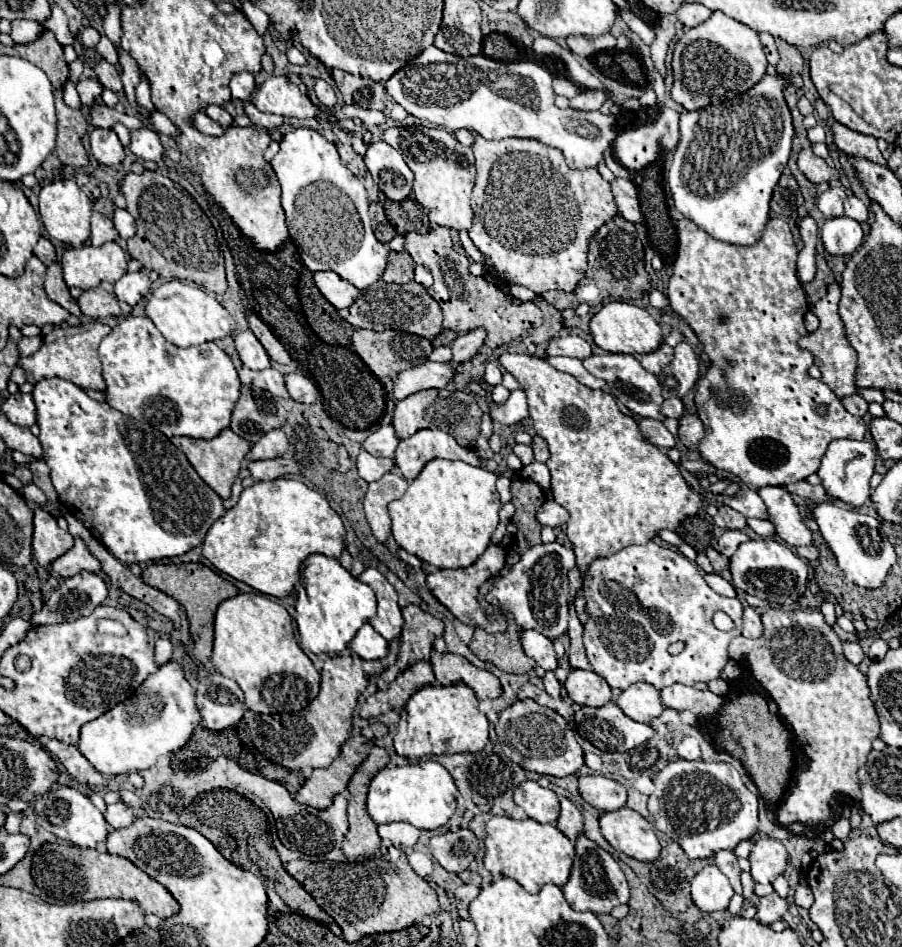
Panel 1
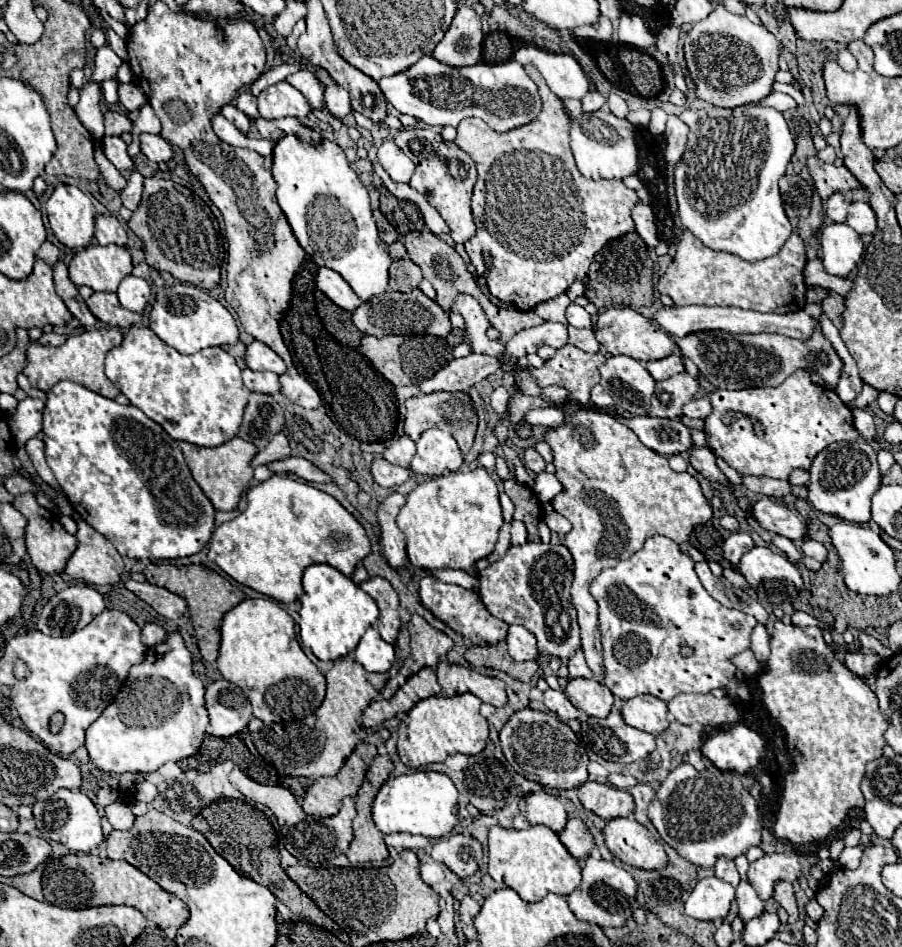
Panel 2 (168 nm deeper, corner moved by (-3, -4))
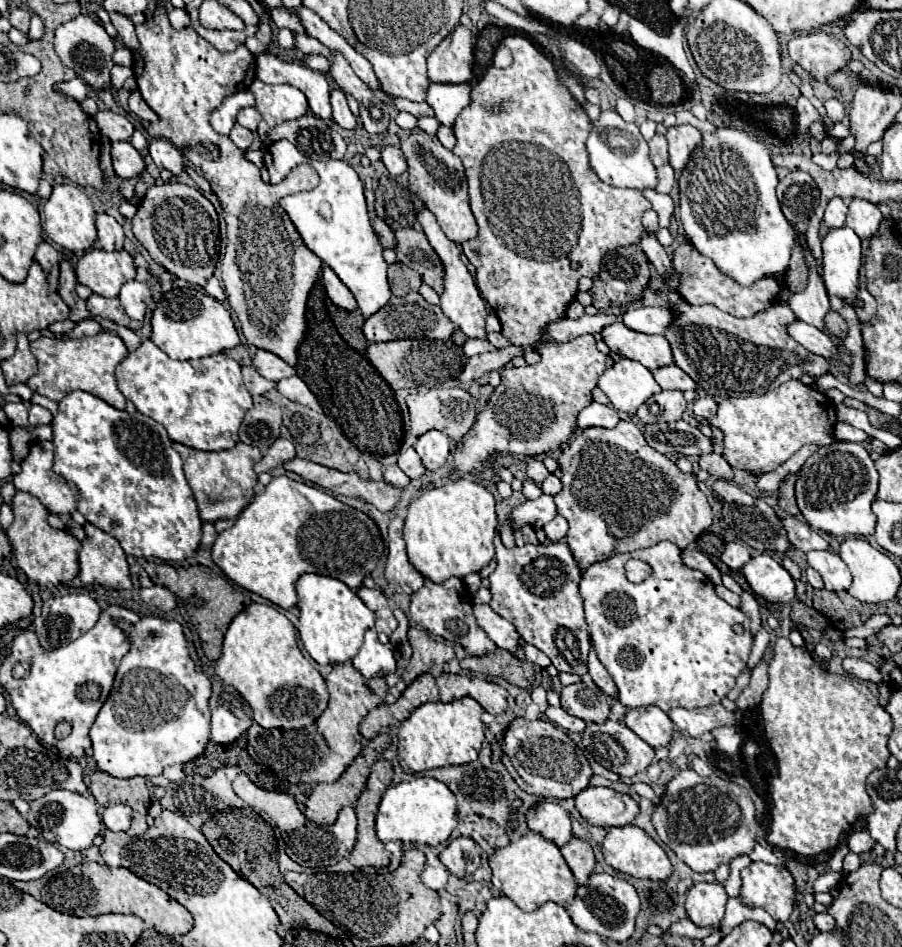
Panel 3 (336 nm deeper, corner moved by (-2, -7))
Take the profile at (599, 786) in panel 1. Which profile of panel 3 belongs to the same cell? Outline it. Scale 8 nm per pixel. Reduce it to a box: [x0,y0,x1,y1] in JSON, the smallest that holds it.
[574,786,638,826]

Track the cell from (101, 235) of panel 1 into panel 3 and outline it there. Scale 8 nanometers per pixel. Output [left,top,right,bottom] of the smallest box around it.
[96,214,124,252]

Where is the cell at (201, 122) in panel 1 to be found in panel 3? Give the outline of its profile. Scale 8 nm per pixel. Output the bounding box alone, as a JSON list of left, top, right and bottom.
[210,90,254,136]

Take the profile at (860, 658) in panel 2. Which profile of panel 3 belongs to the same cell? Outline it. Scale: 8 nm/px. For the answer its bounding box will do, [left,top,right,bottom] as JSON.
[842,658,882,684]

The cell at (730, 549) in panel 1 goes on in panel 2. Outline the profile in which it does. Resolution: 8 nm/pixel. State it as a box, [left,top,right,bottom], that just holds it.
[723,533,753,565]

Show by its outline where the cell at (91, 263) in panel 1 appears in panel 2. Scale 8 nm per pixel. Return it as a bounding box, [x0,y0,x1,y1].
[69,245,131,291]

